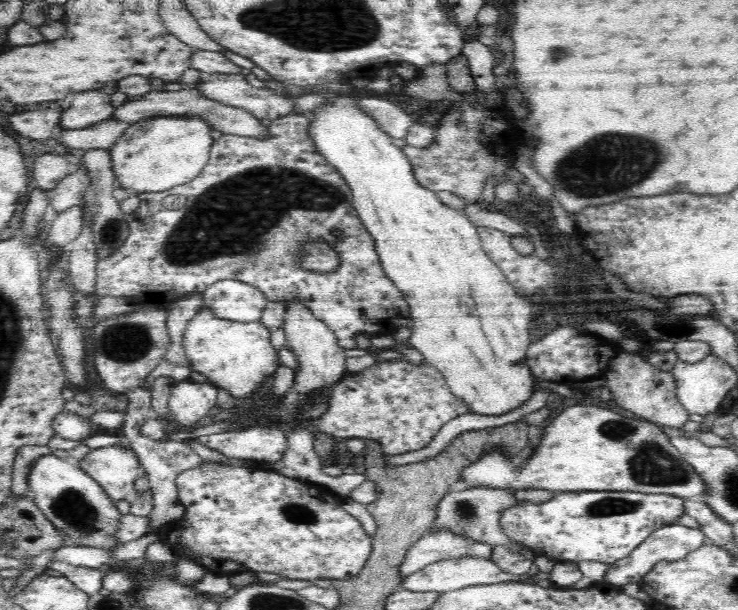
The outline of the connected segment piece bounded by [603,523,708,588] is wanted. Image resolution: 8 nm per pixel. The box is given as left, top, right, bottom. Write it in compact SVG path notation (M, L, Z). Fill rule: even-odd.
M680 524L666 525L665 527L655 530L648 538L642 541L628 556L615 560L614 564L610 564L607 572L603 576L605 582L617 585L621 588L624 584L640 582L647 572L650 572L658 562L672 562L672 560L682 560L686 558L693 550L698 550L707 543L708 539L699 529L688 528Z

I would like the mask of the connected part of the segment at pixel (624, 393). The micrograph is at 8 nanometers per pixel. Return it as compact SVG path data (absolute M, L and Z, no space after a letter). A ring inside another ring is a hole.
M618 351L604 376L607 379L604 386L612 392L612 401L620 411L653 422L669 432L682 433L689 413L677 398L676 380L671 372L661 372L640 356Z

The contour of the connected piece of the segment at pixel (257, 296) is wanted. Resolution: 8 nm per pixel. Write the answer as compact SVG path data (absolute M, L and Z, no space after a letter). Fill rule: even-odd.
M219 280L201 292L201 295L204 308L211 310L214 316L241 323L260 321L267 301L265 294L259 288L240 280Z

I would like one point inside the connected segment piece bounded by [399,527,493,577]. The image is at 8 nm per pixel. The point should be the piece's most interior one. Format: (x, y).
(442, 544)

